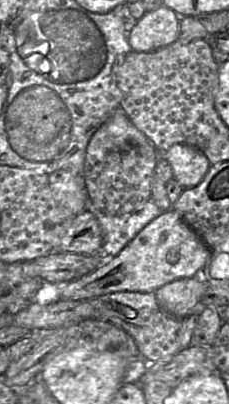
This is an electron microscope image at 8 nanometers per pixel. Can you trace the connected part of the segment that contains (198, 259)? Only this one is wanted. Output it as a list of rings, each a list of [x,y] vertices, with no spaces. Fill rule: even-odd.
[[[173,209],[147,224],[118,255],[108,257],[95,271],[59,286],[59,300],[85,300],[120,291],[155,292],[177,279],[202,277],[211,249]]]

